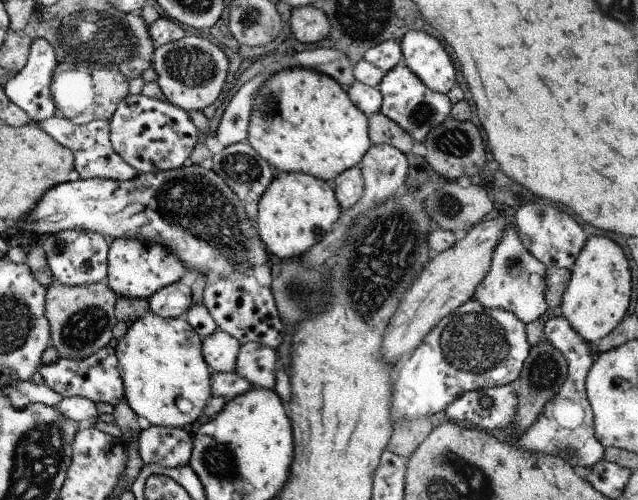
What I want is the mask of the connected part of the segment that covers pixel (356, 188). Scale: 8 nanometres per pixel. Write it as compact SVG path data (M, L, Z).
M359 165L352 166L336 176L331 185L342 211L347 211L364 194L364 178L362 178L361 167Z

